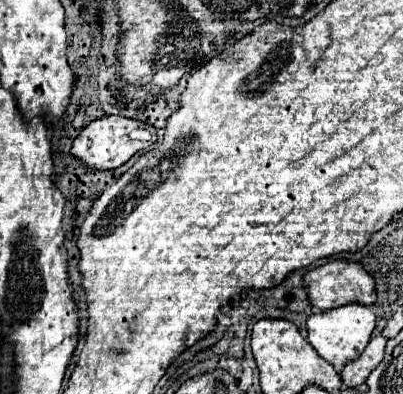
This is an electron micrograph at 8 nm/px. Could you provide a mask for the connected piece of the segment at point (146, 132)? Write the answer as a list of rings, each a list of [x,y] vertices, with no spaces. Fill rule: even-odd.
[[[102,116],[94,122],[90,122],[74,140],[72,146],[72,154],[76,158],[80,158],[82,162],[86,162],[90,168],[96,170],[112,170],[122,166],[124,162],[128,162],[138,150],[146,150],[152,138],[154,126],[134,120],[134,118],[126,118],[126,116]]]

